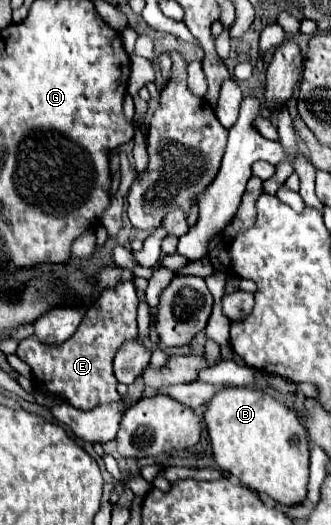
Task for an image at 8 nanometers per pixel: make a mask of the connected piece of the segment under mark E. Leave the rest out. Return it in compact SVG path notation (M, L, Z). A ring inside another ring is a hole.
M121 279L115 287L101 291L97 307L91 307L81 325L63 345L49 347L33 335L17 347L17 357L25 361L35 375L41 391L65 397L77 409L93 409L103 403L119 401L117 379L113 375L113 359L123 343L137 339L137 293L131 279Z

